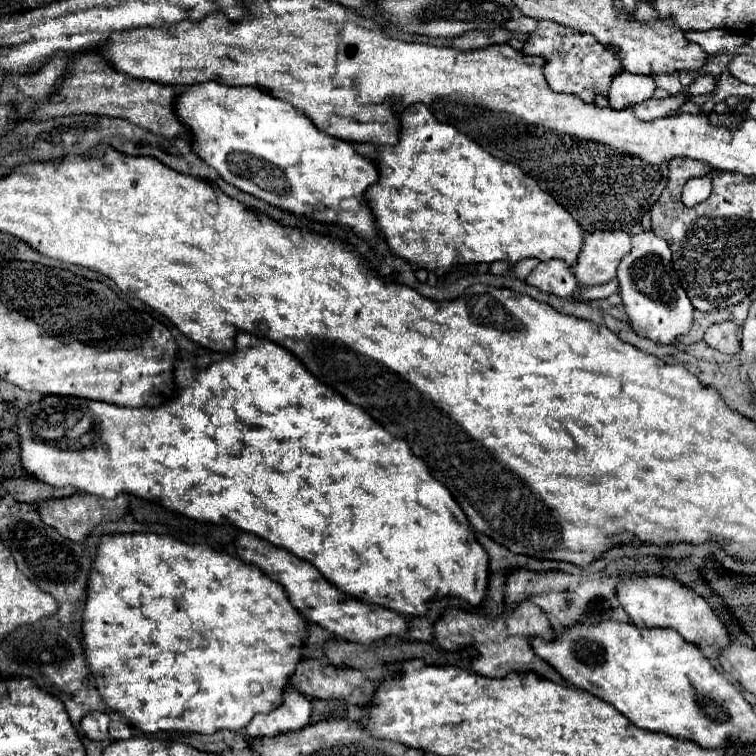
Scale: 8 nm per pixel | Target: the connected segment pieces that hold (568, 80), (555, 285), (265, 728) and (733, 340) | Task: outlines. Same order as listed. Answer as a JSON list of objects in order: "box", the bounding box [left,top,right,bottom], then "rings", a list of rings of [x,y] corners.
[{"box":[524,21,622,103],"rings":[[[554,21],[538,23],[536,31],[528,37],[528,41],[524,41],[524,53],[540,55],[546,59],[544,75],[548,85],[556,93],[572,93],[588,103],[594,101],[596,93],[608,95],[612,77],[622,71],[620,55],[614,49],[598,43],[592,35],[584,35],[572,27],[564,27]]]},{"box":[526,259,578,297],"rings":[[[552,259],[538,263],[532,273],[526,277],[526,285],[534,285],[544,293],[552,293],[558,297],[572,297],[578,289],[576,277],[564,261]]]},{"box":[244,687,312,737],"rings":[[[288,687],[284,693],[284,703],[268,715],[256,715],[244,729],[244,733],[248,737],[274,737],[280,733],[306,727],[310,723],[310,715],[312,715],[310,699],[298,693],[296,689]]]},{"box":[704,321,740,355],"rings":[[[724,321],[724,323],[716,323],[712,327],[708,327],[704,341],[712,347],[718,349],[722,353],[730,353],[730,355],[738,355],[740,353],[740,343],[738,343],[738,329],[734,323]]]}]

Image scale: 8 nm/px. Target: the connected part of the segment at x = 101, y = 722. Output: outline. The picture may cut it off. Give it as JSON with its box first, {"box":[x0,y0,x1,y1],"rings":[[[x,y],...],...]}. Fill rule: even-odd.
{"box":[80,711,110,741],"rings":[[[90,711],[80,721],[80,729],[88,739],[104,741],[108,737],[108,723],[110,723],[110,717],[104,711]]]}

